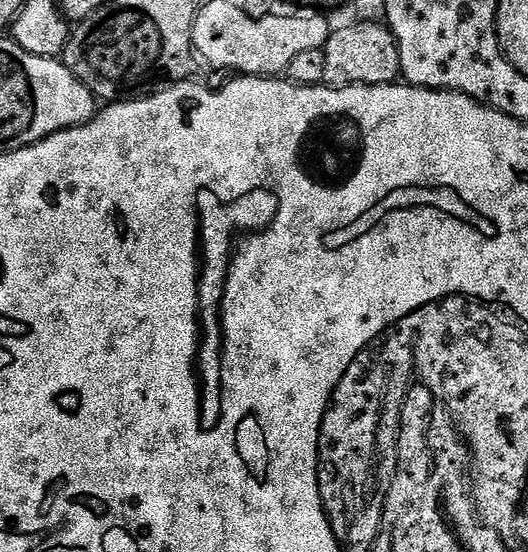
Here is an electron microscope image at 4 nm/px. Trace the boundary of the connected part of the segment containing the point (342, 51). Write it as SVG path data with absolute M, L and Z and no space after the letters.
M364 21L333 29L324 51L327 59L325 84L334 89L348 85L391 85L401 77L399 47L388 24Z

